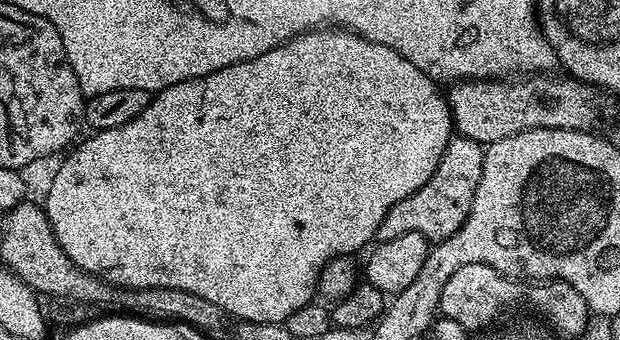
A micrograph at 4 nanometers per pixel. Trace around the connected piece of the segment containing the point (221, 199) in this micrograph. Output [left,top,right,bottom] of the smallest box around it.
[42,29,454,323]

